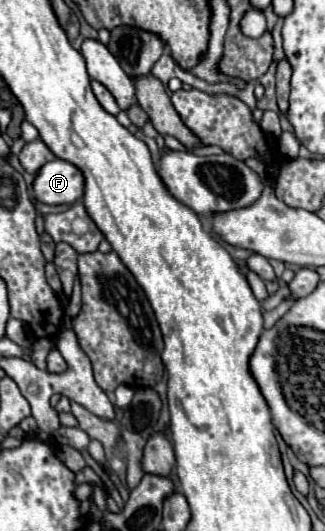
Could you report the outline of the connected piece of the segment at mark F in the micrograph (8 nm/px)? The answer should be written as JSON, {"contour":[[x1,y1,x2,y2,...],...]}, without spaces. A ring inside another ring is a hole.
{"contour":[[52,160,40,168,34,182,34,196,50,206,74,204,84,194,84,176,80,168,66,160]]}

